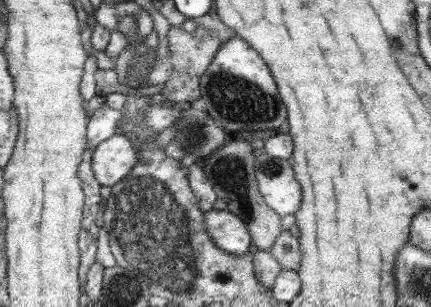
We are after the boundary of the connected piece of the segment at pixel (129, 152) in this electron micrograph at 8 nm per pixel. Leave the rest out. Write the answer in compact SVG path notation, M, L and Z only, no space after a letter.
M114 134L100 142L91 151L91 154L93 177L99 186L104 187L112 188L129 174L137 162L132 143L122 134Z

